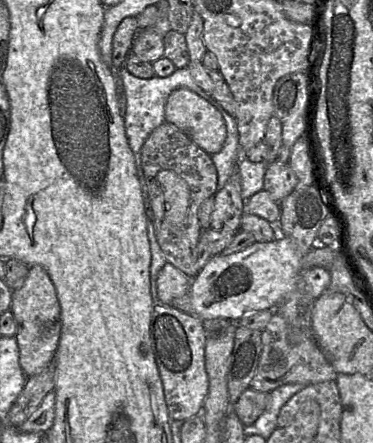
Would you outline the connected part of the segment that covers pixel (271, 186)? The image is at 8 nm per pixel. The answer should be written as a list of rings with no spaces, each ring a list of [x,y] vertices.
[[[278,160],[267,166],[264,176],[264,190],[277,203],[287,197],[298,185],[299,180],[288,163]]]

